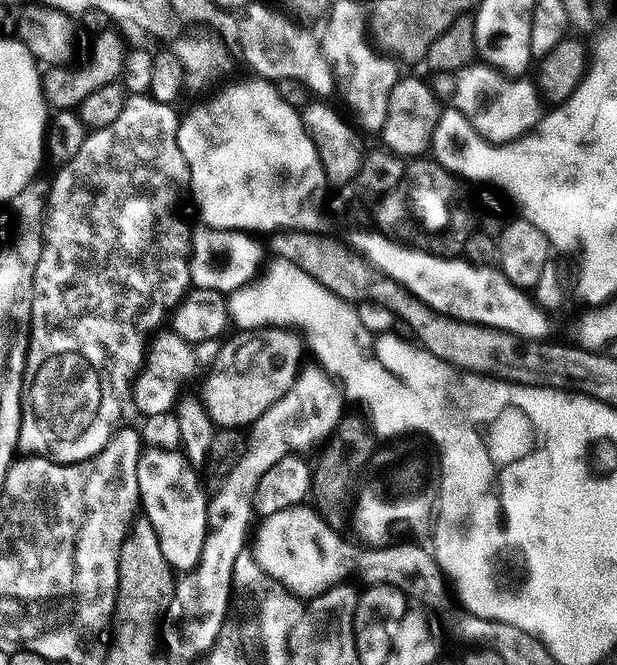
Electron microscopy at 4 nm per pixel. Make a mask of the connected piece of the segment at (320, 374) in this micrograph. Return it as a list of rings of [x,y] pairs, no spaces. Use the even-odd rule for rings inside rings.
[[[316,362],[305,363],[297,372],[290,390],[286,390],[286,394],[278,398],[278,402],[274,402],[274,406],[265,410],[247,429],[246,443],[240,454],[240,461],[213,491],[216,493],[211,493],[207,508],[208,534],[203,540],[199,562],[204,564],[204,568],[212,568],[212,564],[216,564],[224,580],[233,580],[234,563],[244,552],[248,528],[250,527],[250,532],[253,527],[254,490],[258,490],[262,474],[266,474],[266,470],[270,470],[270,466],[274,466],[276,460],[293,454],[308,454],[311,448],[319,449],[341,427],[340,415],[344,412],[346,396],[341,385],[339,388],[332,381],[332,374]]]

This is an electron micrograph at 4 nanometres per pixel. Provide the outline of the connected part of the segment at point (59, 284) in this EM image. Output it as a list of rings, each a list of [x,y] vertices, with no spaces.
[[[129,95],[127,97],[122,114],[110,122],[110,126],[104,126],[89,131],[82,142],[82,150],[70,158],[70,162],[59,165],[55,169],[56,177],[48,184],[46,207],[44,210],[44,227],[42,239],[44,245],[40,251],[40,257],[34,270],[34,290],[32,291],[32,326],[28,334],[28,357],[26,364],[42,364],[34,358],[62,358],[62,356],[76,356],[84,358],[84,365],[93,363],[94,352],[109,352],[110,364],[114,368],[139,369],[143,365],[146,355],[146,336],[134,325],[136,319],[143,314],[147,308],[160,308],[163,304],[175,306],[185,299],[189,291],[188,284],[193,283],[190,274],[188,258],[192,255],[192,228],[184,225],[176,217],[174,204],[178,200],[176,190],[184,190],[189,182],[189,167],[182,150],[178,146],[178,126],[180,116],[175,112],[172,104],[163,104],[152,99],[151,95],[142,96]]]

